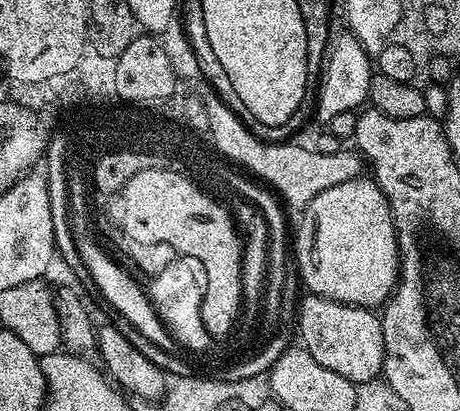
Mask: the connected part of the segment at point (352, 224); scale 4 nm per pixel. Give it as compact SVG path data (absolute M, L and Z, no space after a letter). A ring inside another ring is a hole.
M355 178L332 186L301 209L302 229L298 232L298 272L309 291L341 304L377 309L390 299L398 283L398 236L394 233L394 215L384 194L373 179Z

